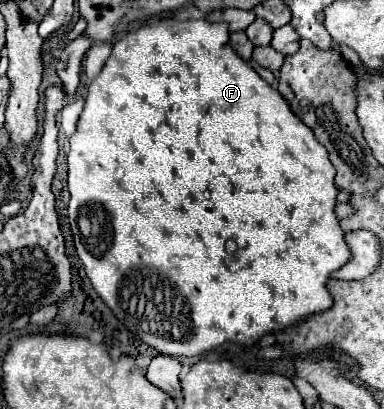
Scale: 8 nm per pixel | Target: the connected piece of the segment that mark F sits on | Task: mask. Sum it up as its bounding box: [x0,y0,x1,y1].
[67,19,351,357]

